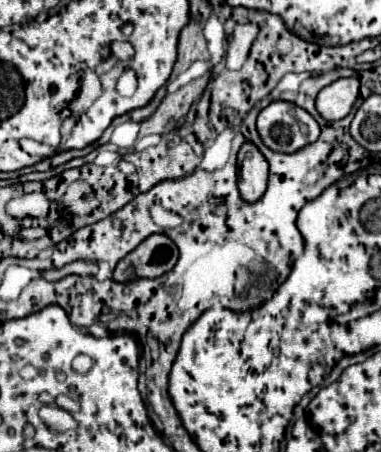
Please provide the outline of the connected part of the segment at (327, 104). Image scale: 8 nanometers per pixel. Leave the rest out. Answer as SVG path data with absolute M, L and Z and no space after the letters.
M338 78L318 92L316 108L324 120L344 118L358 98L358 78Z

